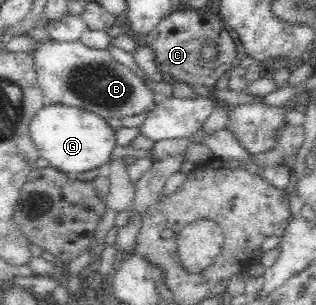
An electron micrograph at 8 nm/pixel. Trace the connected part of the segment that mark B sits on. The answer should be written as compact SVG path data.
M35 40L31 57L37 85L52 104L81 108L105 120L108 117L122 120L156 106L153 91L126 65L115 61L107 49L89 48L80 41Z

